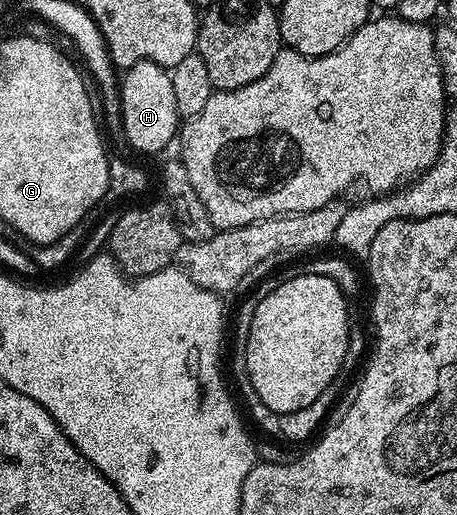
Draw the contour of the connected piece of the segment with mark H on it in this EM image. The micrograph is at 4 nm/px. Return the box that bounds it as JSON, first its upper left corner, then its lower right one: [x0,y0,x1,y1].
[118,61,182,153]

